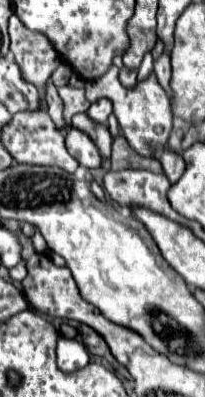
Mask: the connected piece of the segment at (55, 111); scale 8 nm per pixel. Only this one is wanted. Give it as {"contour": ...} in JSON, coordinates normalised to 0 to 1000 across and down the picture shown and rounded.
{"contour":[[[254,209],[224,219],[224,254],[234,254],[234,285],[244,285],[254,305],[273,310],[273,320],[283,320],[302,335],[322,335],[341,320],[322,315],[312,290],[302,290],[312,264],[302,264],[302,249],[293,249],[293,239],[283,239],[283,229],[273,229],[273,219],[263,219]]]}

